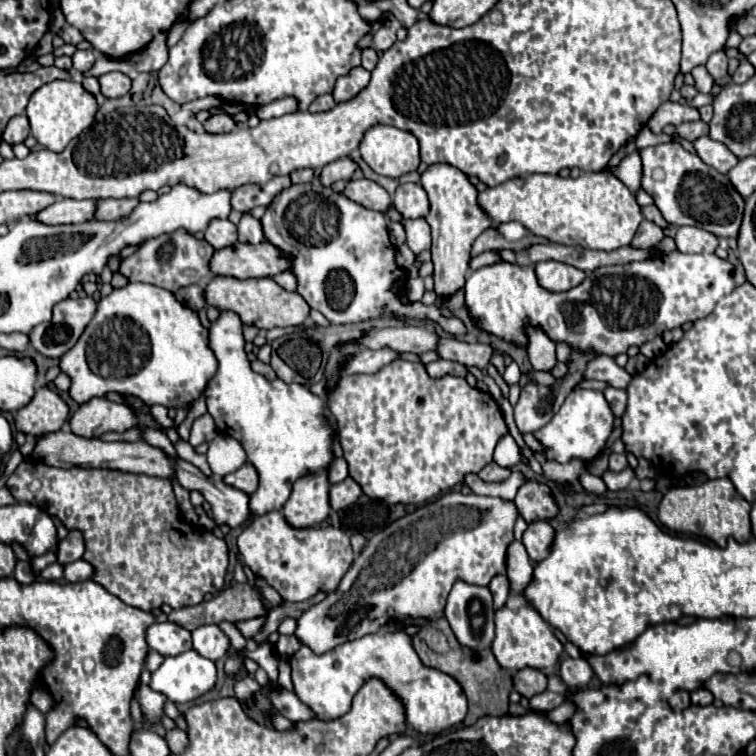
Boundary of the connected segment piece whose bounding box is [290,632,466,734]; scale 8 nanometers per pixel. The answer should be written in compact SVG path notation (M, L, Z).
M376 632L326 652L314 654L310 648L300 648L292 658L292 684L296 696L310 706L320 720L336 720L350 710L354 694L366 680L382 680L398 700L402 700L406 722L420 734L438 734L446 728L462 724L466 716L466 696L462 686L448 674L424 666L412 648L410 636L404 632Z

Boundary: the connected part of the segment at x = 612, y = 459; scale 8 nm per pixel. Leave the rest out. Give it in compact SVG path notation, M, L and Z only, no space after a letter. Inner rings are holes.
M612 452L612 454L608 456L608 468L610 468L612 472L620 472L620 470L624 470L626 466L628 466L628 460L626 460L624 454Z

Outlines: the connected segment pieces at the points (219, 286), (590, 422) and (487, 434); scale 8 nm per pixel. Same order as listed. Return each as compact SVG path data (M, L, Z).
M214 276L204 288L206 304L218 310L230 310L240 316L242 324L252 324L256 328L274 328L274 326L300 326L308 318L310 306L296 292L286 292L272 278L250 278L238 280L232 276Z
M578 388L566 398L560 412L544 428L534 432L534 438L544 446L548 460L554 460L560 464L566 464L574 458L592 462L606 448L606 442L612 430L614 430L614 414L604 394L598 390Z
M396 360L388 366L384 366L382 370L378 370L376 374L344 374L340 378L336 390L328 394L328 400L330 400L330 414L334 414L334 418L338 420L340 444L342 444L342 450L344 450L344 458L348 462L350 476L362 486L362 490L368 498L384 500L388 504L422 504L422 502L428 502L428 500L444 494L446 490L454 488L454 486L462 484L466 474L478 474L486 464L492 462L496 442L508 432L504 418L502 418L502 412L488 392L482 392L478 388L468 386L468 382L464 378L458 378L458 376L444 376L444 378L438 378L438 380L430 378L424 364L414 364L414 362L408 362L408 360Z

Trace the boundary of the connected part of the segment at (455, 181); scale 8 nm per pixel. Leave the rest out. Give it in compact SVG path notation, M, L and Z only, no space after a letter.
M432 164L426 172L420 174L420 184L428 194L430 212L426 222L432 228L432 264L434 264L434 292L438 294L438 302L446 296L454 294L464 286L466 272L470 270L470 248L472 242L490 228L492 220L484 214L484 210L476 202L476 188L468 182L466 174L450 164Z

